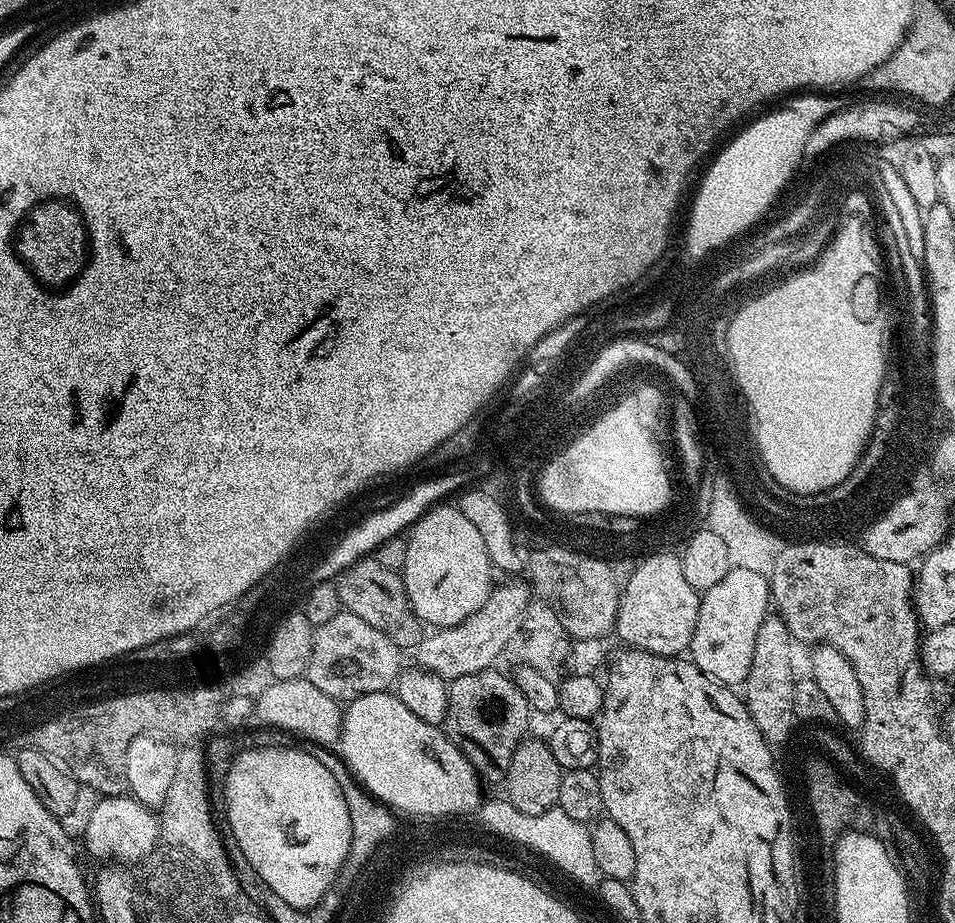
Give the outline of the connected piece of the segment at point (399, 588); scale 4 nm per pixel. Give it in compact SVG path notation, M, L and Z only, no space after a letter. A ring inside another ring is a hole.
M365 558L340 573L334 583L338 590L341 609L350 614L358 614L358 618L374 626L374 630L386 634L386 638L390 638L394 646L398 646L401 650L412 650L424 639L425 625L420 623L410 606L410 598L406 594L401 573L386 570L386 566L382 566L382 562L374 558Z

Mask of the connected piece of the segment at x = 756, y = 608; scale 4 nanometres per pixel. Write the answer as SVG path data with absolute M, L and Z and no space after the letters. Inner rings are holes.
M739 567L728 570L726 578L718 582L718 586L710 586L708 592L700 597L700 614L694 630L694 638L690 649L692 663L700 667L707 676L725 686L743 685L750 674L751 663L754 660L755 642L759 628L770 616L770 580L758 572L755 567Z

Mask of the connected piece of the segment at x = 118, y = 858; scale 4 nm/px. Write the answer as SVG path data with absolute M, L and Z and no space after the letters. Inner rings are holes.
M126 794L101 797L98 802L93 808L84 830L84 840L89 854L98 860L104 860L100 862L113 862L126 866L130 862L134 862L134 864L141 863L156 848L161 839L162 829L159 817L144 804L138 803Z

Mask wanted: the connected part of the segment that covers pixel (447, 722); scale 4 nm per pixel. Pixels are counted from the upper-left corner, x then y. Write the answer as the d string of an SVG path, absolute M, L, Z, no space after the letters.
M496 671L466 674L449 683L448 713L442 725L443 731L456 743L458 750L466 754L485 781L503 781L507 777L514 750L529 735L528 700L511 675L503 676Z

